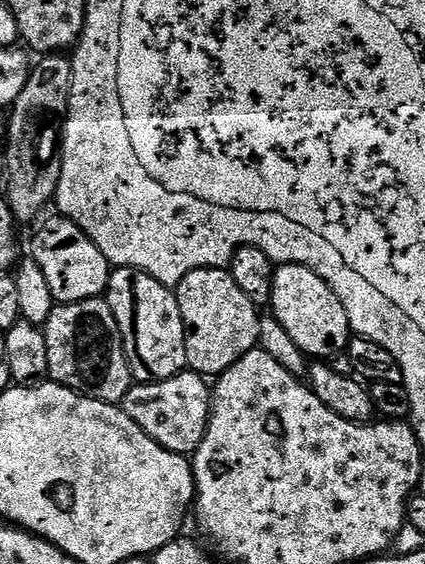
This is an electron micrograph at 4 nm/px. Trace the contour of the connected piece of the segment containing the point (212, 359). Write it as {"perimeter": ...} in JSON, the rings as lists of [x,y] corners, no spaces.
{"perimeter":[[[201,268],[192,270],[181,280],[176,289],[180,314],[186,331],[186,367],[191,372],[207,378],[217,378],[227,372],[244,354],[258,348],[259,309],[250,301],[248,294],[236,286],[236,278],[226,268]]]}

